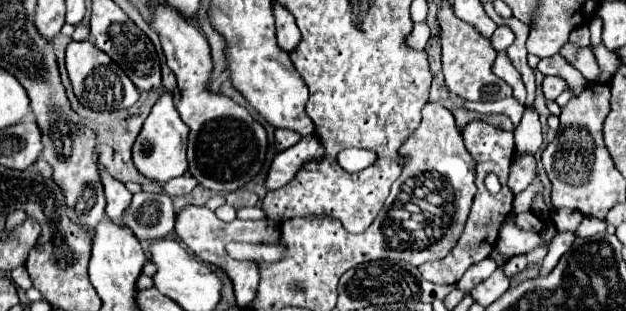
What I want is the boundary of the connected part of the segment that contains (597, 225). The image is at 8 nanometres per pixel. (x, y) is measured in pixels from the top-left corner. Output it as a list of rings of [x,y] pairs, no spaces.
[[[586,216],[584,222],[580,224],[580,228],[578,228],[576,234],[578,234],[580,238],[592,238],[592,236],[604,232],[604,230],[606,230],[606,222],[604,222],[604,220],[598,220],[598,218]]]

